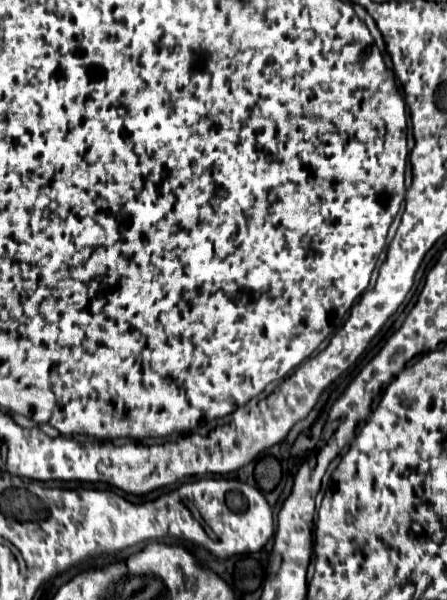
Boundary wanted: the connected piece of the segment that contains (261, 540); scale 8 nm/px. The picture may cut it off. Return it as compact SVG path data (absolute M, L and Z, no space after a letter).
M210 478L182 484L178 488L178 494L190 500L198 508L204 522L218 536L220 546L208 546L208 552L216 558L230 558L234 554L258 552L274 534L272 508L255 486L236 479Z

